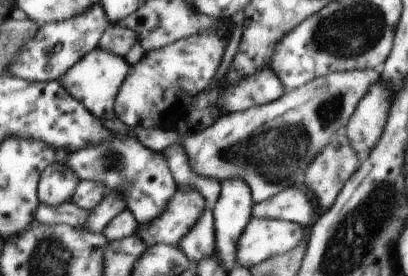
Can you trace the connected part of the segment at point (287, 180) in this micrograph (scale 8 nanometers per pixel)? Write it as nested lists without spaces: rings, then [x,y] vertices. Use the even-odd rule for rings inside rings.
[[[380,68],[340,71],[329,74],[326,78],[315,78],[300,88],[285,90],[277,101],[222,115],[211,127],[199,133],[179,135],[176,131],[159,126],[159,123],[152,128],[132,130],[140,143],[153,151],[164,152],[170,145],[175,144],[181,146],[187,154],[191,169],[201,177],[217,179],[220,182],[234,177],[245,180],[251,188],[253,202],[261,203],[288,187],[306,189],[303,180],[308,164],[331,141],[334,134],[346,128],[360,99],[364,98],[372,85],[379,82],[379,72]]]

